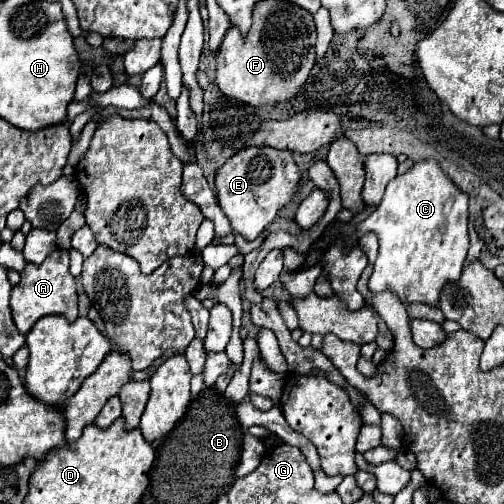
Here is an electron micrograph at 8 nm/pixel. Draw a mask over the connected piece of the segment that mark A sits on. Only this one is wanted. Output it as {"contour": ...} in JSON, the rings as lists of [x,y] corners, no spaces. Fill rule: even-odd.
{"contour":[[[55,249],[41,265],[29,265],[21,271],[21,279],[11,289],[11,315],[15,327],[25,335],[37,319],[45,315],[63,315],[67,321],[77,319],[77,289],[75,277],[69,273],[69,253]]]}

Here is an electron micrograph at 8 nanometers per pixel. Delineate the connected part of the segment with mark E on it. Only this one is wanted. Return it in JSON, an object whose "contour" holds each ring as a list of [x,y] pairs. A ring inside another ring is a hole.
{"contour":[[[261,145],[247,147],[229,157],[215,173],[215,195],[231,223],[233,233],[243,235],[247,241],[255,241],[265,225],[275,219],[277,211],[291,201],[299,177],[299,167],[289,151]]]}

